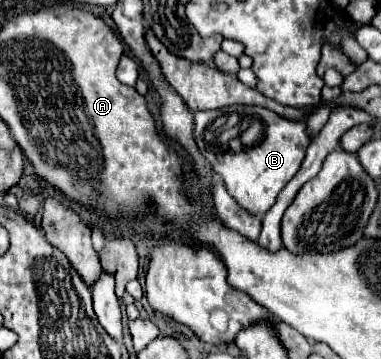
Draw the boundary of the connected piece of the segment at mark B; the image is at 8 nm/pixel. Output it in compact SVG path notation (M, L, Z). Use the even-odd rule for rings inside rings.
M249 105L195 113L193 135L195 135L199 151L209 161L211 169L223 179L229 195L251 215L263 215L273 207L279 191L299 171L301 161L305 157L305 149L311 143L309 135L305 133L303 121L289 121L289 119L279 117L277 113L273 113L269 109L249 107ZM231 113L239 115L237 133L235 133L235 125L229 127ZM235 135L243 143L241 153L229 151L227 143Z

